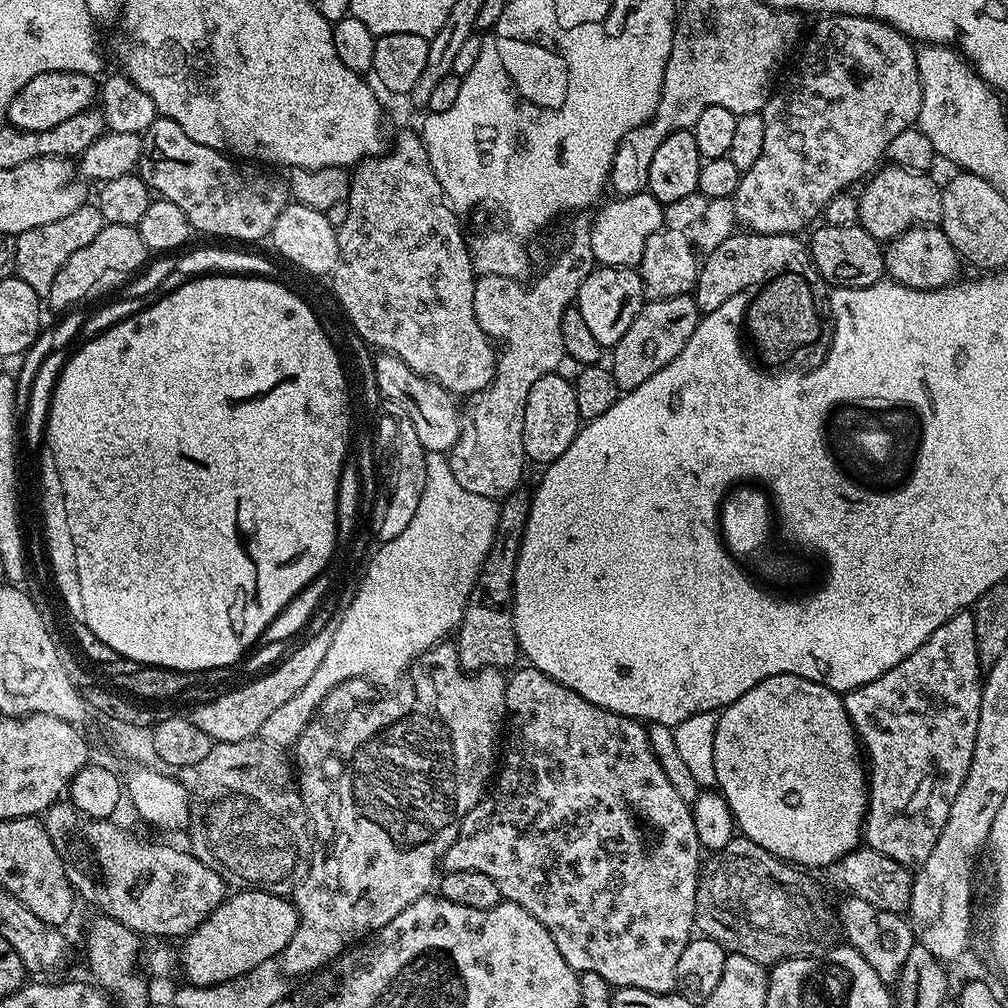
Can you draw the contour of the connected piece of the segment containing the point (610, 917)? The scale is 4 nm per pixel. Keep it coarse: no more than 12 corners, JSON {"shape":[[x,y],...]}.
{"shape":[[531,666],[443,871],[671,992],[702,845],[647,727]]}

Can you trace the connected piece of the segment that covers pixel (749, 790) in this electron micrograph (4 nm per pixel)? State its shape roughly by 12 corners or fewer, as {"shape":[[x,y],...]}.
{"shape":[[774,674],[718,715],[739,835],[805,869],[861,843],[843,695]]}

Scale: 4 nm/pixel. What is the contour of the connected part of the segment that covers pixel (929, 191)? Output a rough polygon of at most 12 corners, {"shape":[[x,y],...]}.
{"shape":[[910,168],[871,173],[860,227],[887,242],[939,225],[941,185]]}

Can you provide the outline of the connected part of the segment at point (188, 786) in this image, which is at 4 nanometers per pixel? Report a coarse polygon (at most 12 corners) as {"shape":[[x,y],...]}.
{"shape":[[263,738],[179,769],[192,855],[233,889],[295,893],[314,836]]}

